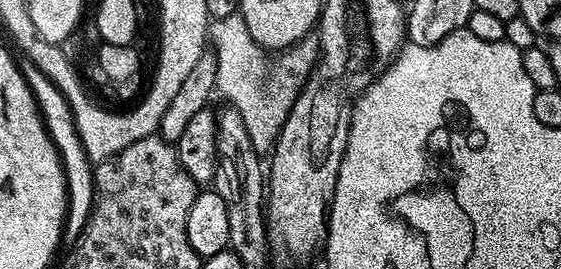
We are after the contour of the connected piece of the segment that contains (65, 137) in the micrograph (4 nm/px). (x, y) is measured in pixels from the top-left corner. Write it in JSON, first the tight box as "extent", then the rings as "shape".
{"extent":[20,61,94,244],"shape":[[[22,61],[20,68],[21,75],[25,77],[25,82],[37,102],[37,108],[40,110],[42,118],[45,119],[45,129],[49,131],[53,138],[53,143],[57,146],[57,153],[61,156],[61,164],[65,168],[67,213],[65,215],[63,238],[66,243],[72,244],[84,232],[85,224],[89,221],[89,216],[93,209],[94,167],[91,165],[89,157],[85,154],[81,137],[77,131],[77,125],[73,119],[73,110],[69,107],[68,100],[59,92],[57,85],[33,62]]]}

